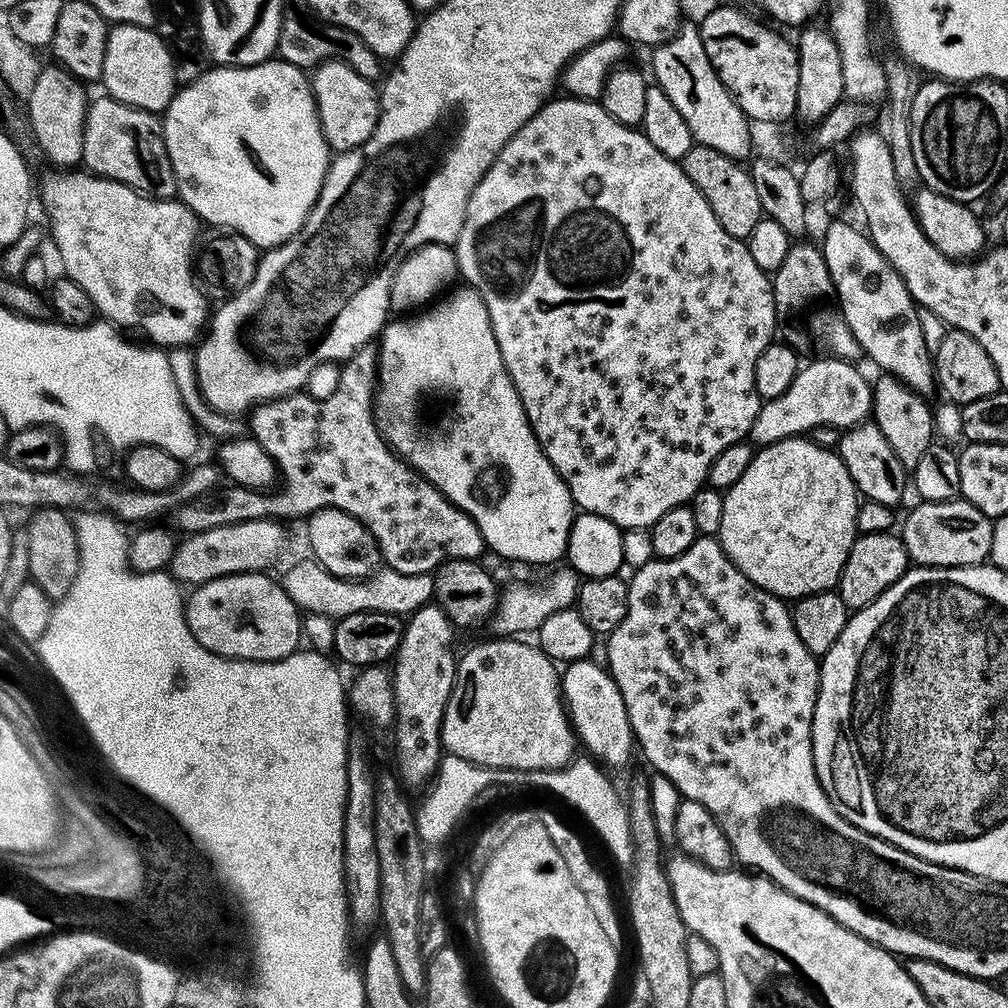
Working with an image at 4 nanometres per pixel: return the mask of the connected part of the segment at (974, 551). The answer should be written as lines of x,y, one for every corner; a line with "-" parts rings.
963,498
916,502
904,520
904,532
902,531
909,561
921,568
968,568
972,564
985,563
992,554
992,522
993,517
982,514
978,506

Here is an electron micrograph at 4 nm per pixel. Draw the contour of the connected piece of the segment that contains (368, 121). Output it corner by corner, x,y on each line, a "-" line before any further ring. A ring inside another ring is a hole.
326,60
310,76
318,118
329,149
339,154
362,146
374,134
380,117
380,93
373,81
362,78
341,60

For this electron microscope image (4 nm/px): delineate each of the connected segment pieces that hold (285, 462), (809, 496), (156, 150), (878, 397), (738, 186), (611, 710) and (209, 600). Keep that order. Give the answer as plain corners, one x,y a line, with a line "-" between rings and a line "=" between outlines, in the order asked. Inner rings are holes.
369,342
359,348
349,360
343,361
340,374
338,388
330,398
315,400
307,394
293,394
279,396
277,400
265,400
252,409
251,439
259,442
262,450
266,450
266,454
270,454
275,460
276,470
282,481
279,487
275,490
221,487
175,509
175,527
181,533
191,534
251,520
271,518
277,522
289,522
288,520
296,520
299,516
307,518
319,508
337,508
358,518
358,522
371,530
380,547
383,563
402,574
435,573
447,560
479,561
480,555
486,552
482,530
478,530
475,522
460,507
451,504
425,476
421,476
416,469
401,460
378,430
374,407
378,375
377,345
=
791,436
782,442
763,445
753,455
750,464
746,466
746,472
742,474
739,480
734,482
732,488
724,492
722,526
718,533
718,539
724,547
724,552
734,562
734,566
738,566
738,570
742,570
742,574
746,574
746,578
750,578
750,582
754,582
762,590
773,592
775,596
779,596
785,601
795,602
802,596
809,596
815,592
827,592
837,587
842,570
846,566
846,558
850,554
858,535
856,519
861,503
861,497
850,478
850,470
846,470
839,451
818,446
812,439
804,436
=
107,94
88,105
82,134
82,164
94,176
122,182
158,200
171,200
177,195
176,175
164,141
164,122
157,113
147,112
112,99
=
880,374
877,377
872,384
871,423
876,424
882,434
886,434
886,442
890,442
898,462
902,462
905,470
914,469
922,454
926,454
934,442
933,405
928,405
921,393
903,384
897,376
=
693,143
692,149
684,155
682,167
686,178
690,178
690,182
702,190
702,198
710,202
710,210
714,210
714,218
718,218
722,230
726,230
726,234
734,234
734,238
747,241
754,226
758,226
764,216
751,171
741,161
731,160
722,154
722,150
710,150
710,146
698,143
=
595,659
578,660
567,665
562,672
562,695
572,730
581,745
588,747
587,755
601,765
614,768
624,767
634,752
635,736
621,691
607,667
595,664
=
239,572
237,576
223,576
217,580
211,580
205,584
199,585
195,589
196,592
193,596
189,595
186,600
186,615
188,617
188,625
190,630
194,634
194,638
219,656
230,656
234,660
281,660
287,656
291,656
293,652
297,651
302,644
302,616
298,611
297,606
287,597
286,590
283,589
283,586
280,582
274,581
268,577
268,574
264,572

